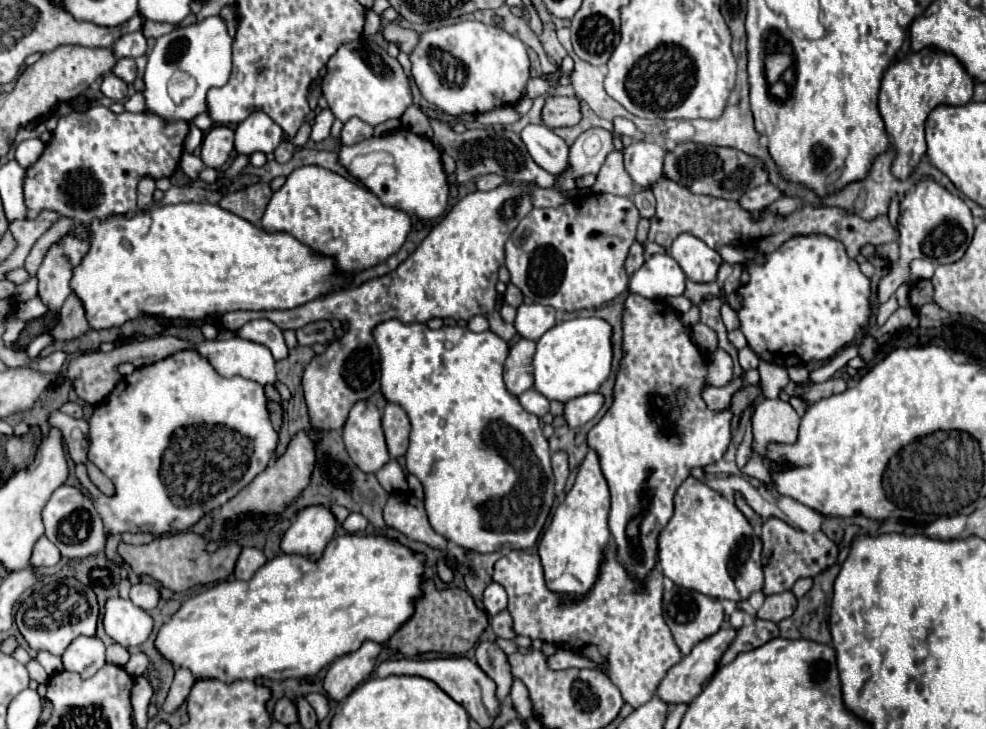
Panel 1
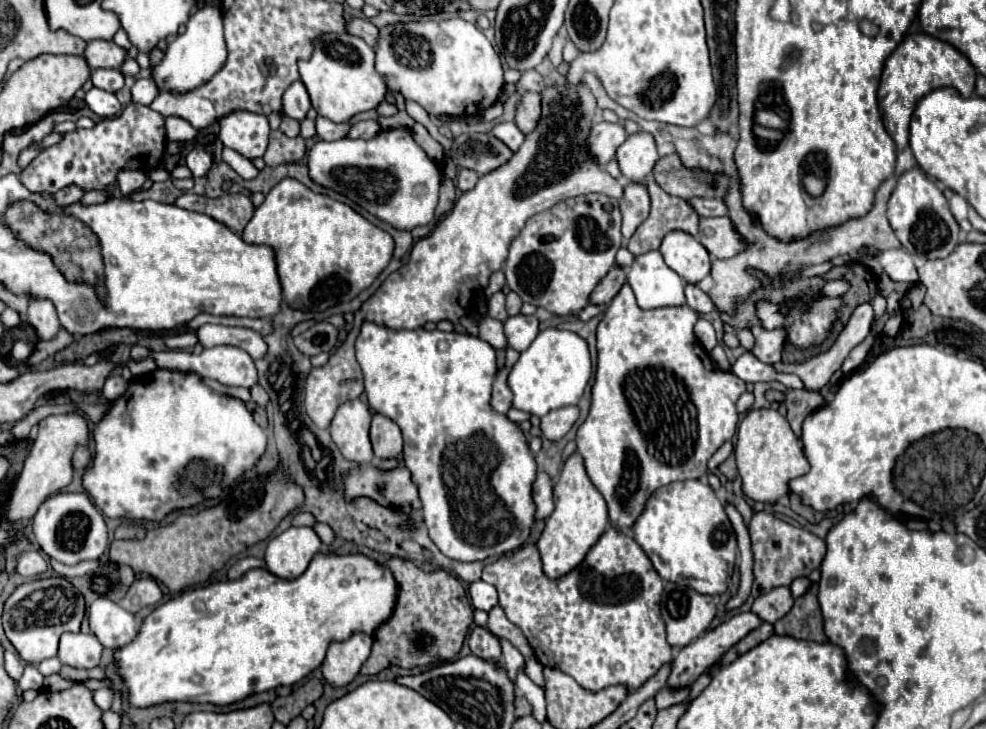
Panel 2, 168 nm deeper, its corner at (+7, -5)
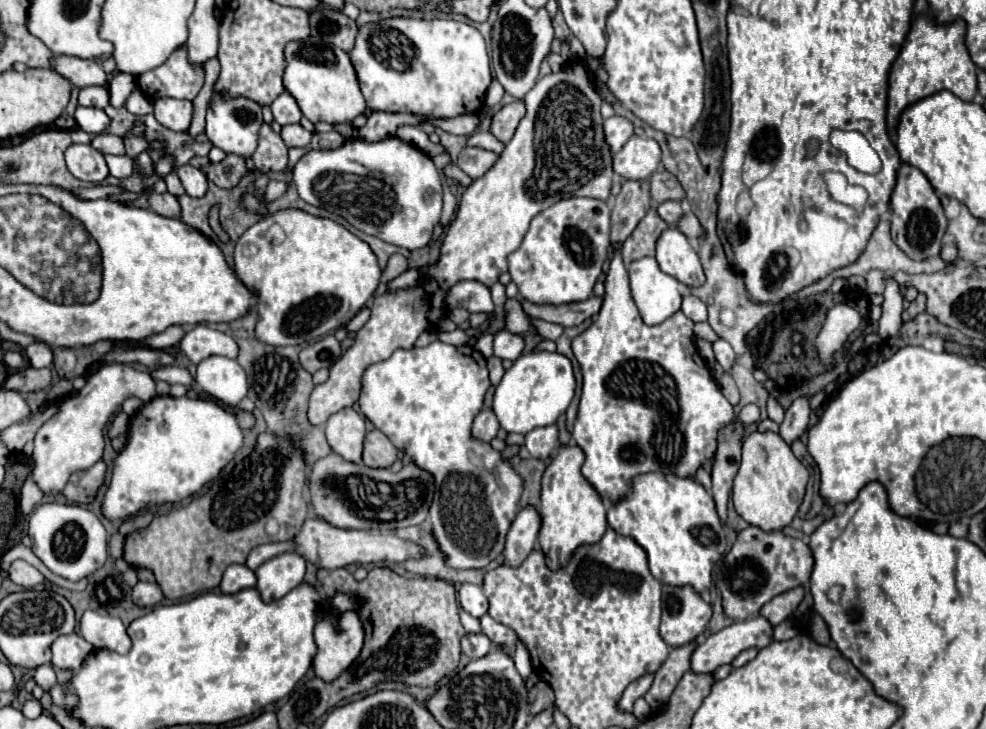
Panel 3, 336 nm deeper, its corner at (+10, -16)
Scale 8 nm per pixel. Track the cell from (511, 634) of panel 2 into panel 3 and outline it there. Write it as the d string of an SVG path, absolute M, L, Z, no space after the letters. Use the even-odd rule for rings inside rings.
M488 614L482 616L480 622L482 622L482 632L492 640L492 644L496 644L496 646L510 646L510 648L516 646L518 636L516 636L516 632L512 628L492 620Z

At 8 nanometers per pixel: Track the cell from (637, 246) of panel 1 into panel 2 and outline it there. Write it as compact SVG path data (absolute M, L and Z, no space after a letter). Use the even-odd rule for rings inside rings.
M613 267L601 281L599 285L593 289L591 297L589 297L589 303L591 305L607 305L617 293L619 289L623 287L625 283L625 273L621 267Z

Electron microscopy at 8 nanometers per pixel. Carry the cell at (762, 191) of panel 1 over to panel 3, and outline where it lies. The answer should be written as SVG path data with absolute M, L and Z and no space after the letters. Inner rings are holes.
M668 200L668 202L664 202L664 204L658 206L658 214L660 214L668 224L676 226L676 224L682 220L684 210L682 210L680 202L672 202L672 200Z

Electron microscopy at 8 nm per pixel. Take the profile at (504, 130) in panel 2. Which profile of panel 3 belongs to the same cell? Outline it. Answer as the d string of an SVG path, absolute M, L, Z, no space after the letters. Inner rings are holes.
M476 132L468 138L468 146L476 146L476 148L484 148L496 154L504 152L504 144L500 140L496 140L496 136L492 136L492 132Z

